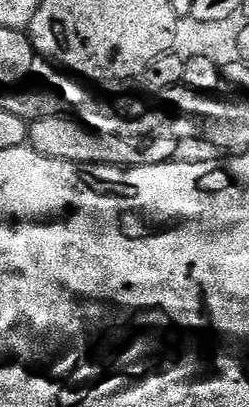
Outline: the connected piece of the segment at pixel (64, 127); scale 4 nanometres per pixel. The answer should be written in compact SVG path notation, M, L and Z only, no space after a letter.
M58 115L57 117L41 117L30 120L29 145L37 153L45 157L53 157L57 161L70 163L88 163L105 165L106 167L148 167L170 163L181 147L180 140L169 135L156 135L149 139L126 139L120 135L110 135L95 131L85 126L74 117Z

